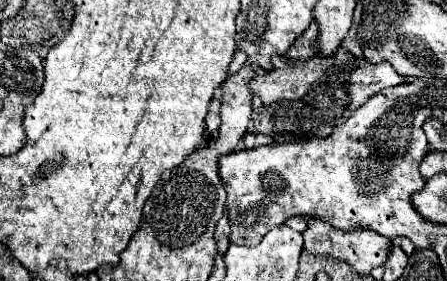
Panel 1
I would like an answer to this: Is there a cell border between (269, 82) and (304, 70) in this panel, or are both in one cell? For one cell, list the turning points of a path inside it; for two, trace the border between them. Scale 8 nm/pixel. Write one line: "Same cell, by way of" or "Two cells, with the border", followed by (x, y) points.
Same cell, by way of (272, 87)

